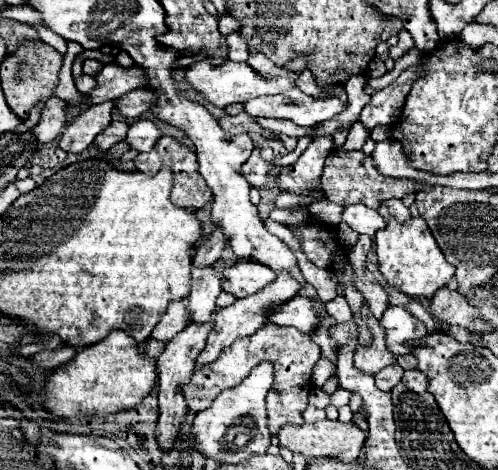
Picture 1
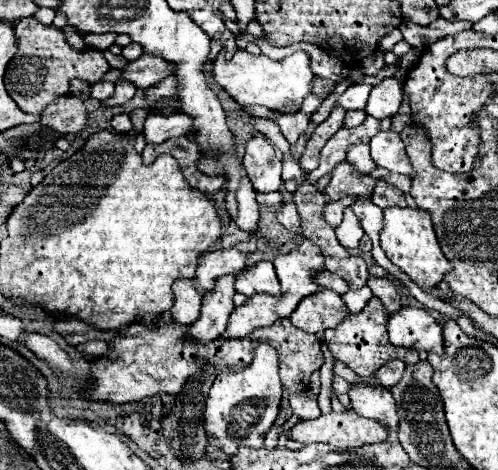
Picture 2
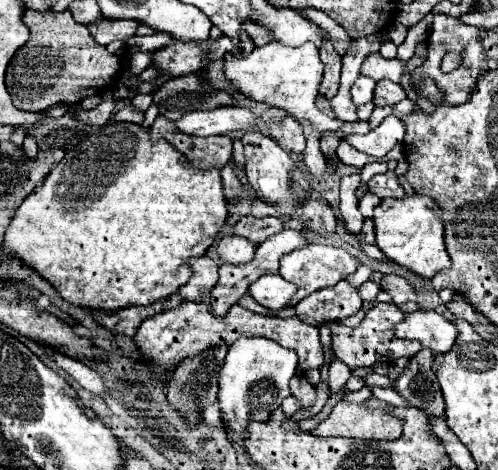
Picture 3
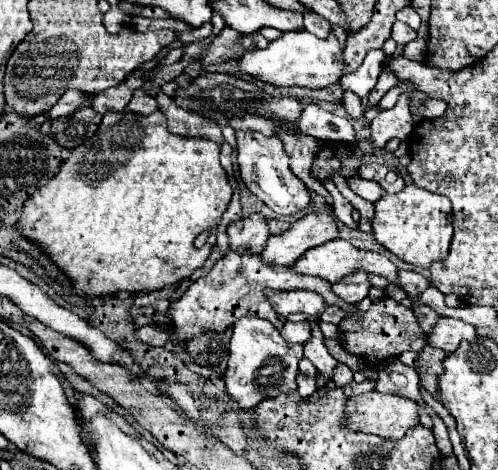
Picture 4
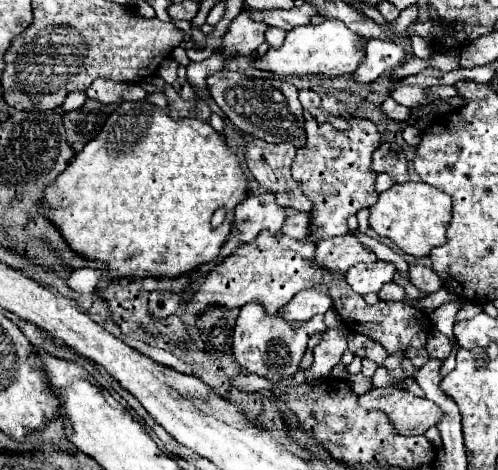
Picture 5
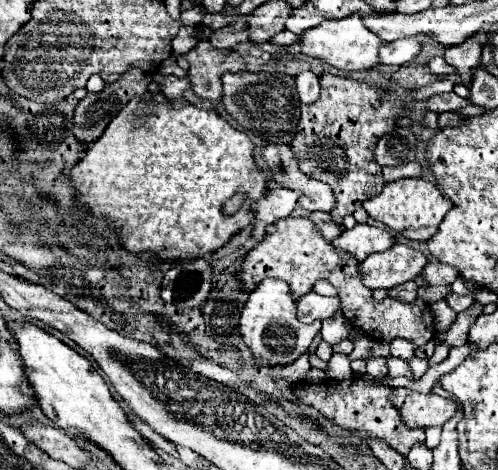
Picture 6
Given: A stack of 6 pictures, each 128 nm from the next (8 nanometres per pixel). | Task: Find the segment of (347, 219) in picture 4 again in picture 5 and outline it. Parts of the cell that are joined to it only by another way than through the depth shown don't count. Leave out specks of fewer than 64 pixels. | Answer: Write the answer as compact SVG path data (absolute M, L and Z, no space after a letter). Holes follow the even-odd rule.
M358 230L356 231L357 232L353 232L353 234L363 245L373 251L378 259L394 263L400 274L407 279L409 278L409 265L405 262L401 255L395 253L378 240L368 237L365 234L360 233Z

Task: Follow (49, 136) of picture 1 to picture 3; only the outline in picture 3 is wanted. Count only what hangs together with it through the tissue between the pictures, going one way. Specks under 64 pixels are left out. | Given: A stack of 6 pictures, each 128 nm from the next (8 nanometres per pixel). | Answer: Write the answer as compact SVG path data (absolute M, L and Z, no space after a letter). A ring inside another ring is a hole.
M102 98L98 108L80 112L80 120L84 120L84 124L88 124L88 126L104 126L108 122L114 106L116 106L114 98Z

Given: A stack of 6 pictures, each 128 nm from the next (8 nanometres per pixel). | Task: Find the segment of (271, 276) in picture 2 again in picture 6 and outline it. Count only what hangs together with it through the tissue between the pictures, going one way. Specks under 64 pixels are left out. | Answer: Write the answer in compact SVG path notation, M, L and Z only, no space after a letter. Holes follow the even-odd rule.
M308 292L306 296L296 300L296 308L298 308L298 320L300 322L326 320L340 308L340 300L338 298L320 296L316 292Z

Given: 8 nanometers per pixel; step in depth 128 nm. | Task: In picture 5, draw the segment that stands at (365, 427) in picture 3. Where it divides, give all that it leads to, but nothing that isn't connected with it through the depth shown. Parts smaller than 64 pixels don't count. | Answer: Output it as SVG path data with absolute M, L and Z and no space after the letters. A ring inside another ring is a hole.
M394 386L368 390L360 396L360 406L364 410L384 412L392 422L394 430L404 436L424 434L442 418L440 408L432 404L428 398L418 398Z

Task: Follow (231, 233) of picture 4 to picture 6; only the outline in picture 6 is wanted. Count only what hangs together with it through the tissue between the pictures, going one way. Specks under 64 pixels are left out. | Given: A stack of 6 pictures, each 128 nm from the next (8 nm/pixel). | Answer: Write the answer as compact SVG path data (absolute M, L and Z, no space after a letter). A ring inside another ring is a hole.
M274 188L268 190L260 200L256 200L250 210L254 212L254 228L252 228L252 238L260 242L264 238L266 226L274 224L280 218L288 218L298 202L298 192L296 190L286 190L286 188Z

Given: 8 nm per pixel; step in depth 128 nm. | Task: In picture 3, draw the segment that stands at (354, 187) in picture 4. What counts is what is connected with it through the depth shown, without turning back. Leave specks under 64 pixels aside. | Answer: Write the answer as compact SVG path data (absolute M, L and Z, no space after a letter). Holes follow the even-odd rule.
M373 162L368 164L364 170L362 170L362 180L370 180L374 175L385 173L388 170L387 164L383 162ZM366 192L364 198L360 200L358 208L360 208L360 212L362 212L364 218L372 218L372 216L374 216L374 208L376 208L378 204L380 204L380 200L376 200L376 196L372 196L372 192Z

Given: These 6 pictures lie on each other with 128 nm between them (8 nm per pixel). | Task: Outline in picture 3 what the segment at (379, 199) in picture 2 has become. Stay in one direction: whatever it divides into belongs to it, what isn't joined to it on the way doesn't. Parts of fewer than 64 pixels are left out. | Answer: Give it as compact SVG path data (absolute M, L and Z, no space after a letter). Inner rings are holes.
M386 172L386 174L378 174L370 180L370 190L372 194L376 194L380 200L384 198L404 198L404 190L398 184L398 176L394 172Z

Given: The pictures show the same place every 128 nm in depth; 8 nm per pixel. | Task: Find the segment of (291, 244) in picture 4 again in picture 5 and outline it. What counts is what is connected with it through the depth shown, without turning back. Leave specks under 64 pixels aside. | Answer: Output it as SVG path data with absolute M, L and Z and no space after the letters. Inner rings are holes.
M332 96L322 98L322 108L344 116L350 122L350 130L338 132L330 124L318 124L306 114L306 146L298 150L292 162L292 176L300 184L300 190L314 202L314 212L310 212L310 236L304 242L318 244L320 240L344 236L348 232L348 216L356 214L362 208L370 208L378 200L374 190L376 174L372 174L372 152L380 146L378 126L370 120L356 120L344 110L344 104Z

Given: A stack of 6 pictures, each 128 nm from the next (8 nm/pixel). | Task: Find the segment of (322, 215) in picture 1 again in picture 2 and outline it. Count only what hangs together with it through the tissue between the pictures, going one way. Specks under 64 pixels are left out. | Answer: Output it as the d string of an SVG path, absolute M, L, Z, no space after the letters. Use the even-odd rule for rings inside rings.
M346 196L346 198L338 200L338 202L328 202L328 204L324 206L324 220L326 220L330 226L336 228L336 226L342 222L342 214L344 214L344 210L346 210L354 200L358 200L358 198L350 198L350 196Z

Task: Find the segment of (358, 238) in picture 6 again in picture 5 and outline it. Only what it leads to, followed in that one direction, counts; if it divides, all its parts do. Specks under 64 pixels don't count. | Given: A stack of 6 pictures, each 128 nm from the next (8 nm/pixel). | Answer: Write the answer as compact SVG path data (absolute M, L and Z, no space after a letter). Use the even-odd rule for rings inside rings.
M352 234L318 242L314 254L314 264L318 268L340 274L346 274L348 268L352 268L358 262L376 262L376 260L378 260L376 254L370 252L366 246L362 246Z

